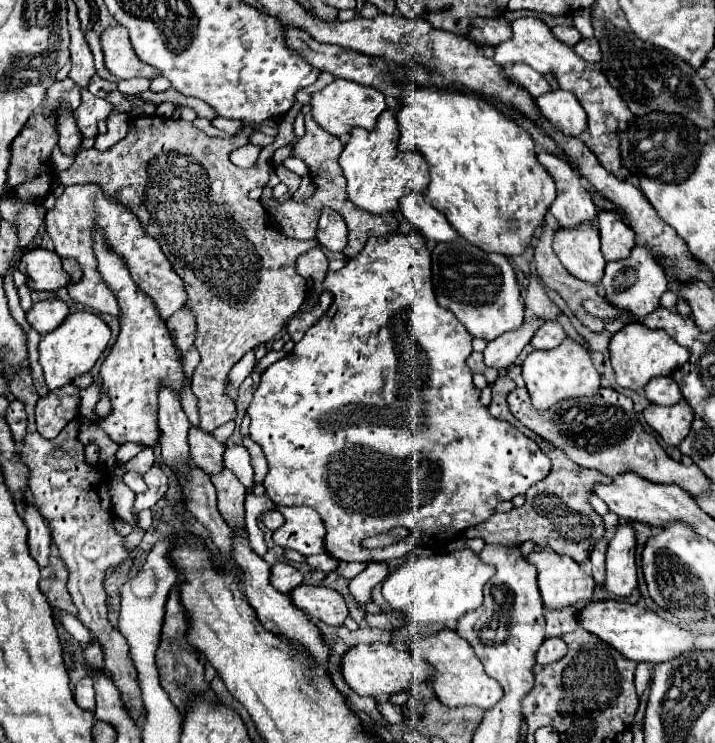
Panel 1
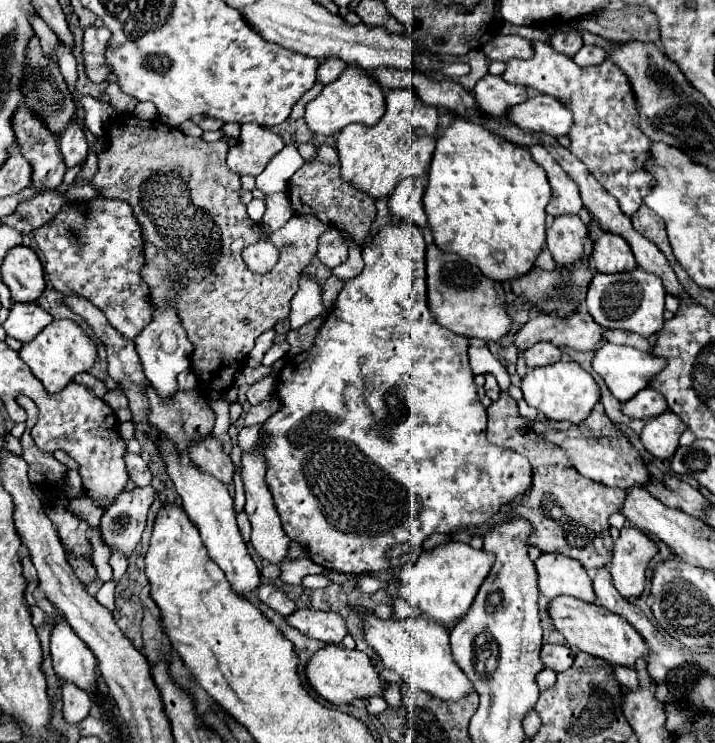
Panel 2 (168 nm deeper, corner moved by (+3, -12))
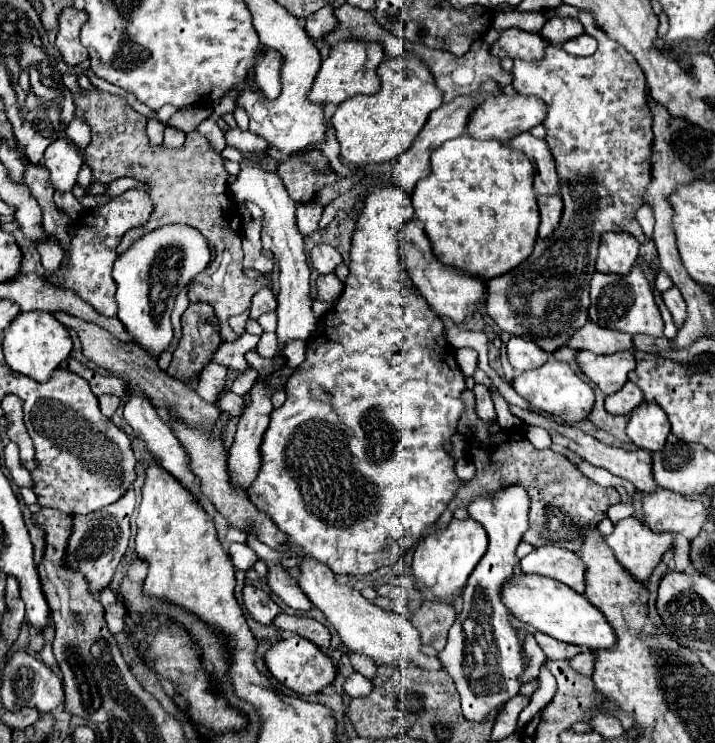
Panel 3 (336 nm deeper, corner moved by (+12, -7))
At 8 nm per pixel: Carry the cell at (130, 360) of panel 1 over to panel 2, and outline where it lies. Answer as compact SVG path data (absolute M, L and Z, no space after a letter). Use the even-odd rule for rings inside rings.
M109 390L109 392L103 396L103 400L105 400L105 404L109 404L109 408L115 408L115 412L117 412L119 408L127 408L127 398L125 398L125 394L119 392L119 390Z

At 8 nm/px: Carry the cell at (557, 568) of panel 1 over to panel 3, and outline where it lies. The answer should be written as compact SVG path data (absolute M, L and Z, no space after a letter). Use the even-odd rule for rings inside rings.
M544 545L544 547L532 549L532 553L528 553L520 561L520 567L524 573L538 573L538 575L552 577L556 581L566 583L574 591L584 593L586 567L580 555L572 551L564 551L554 545Z

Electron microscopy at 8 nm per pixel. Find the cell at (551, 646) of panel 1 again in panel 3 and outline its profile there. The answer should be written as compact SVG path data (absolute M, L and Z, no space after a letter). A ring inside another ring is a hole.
M536 633L536 641L548 659L572 659L574 655L578 655L582 651L576 645L560 643L558 639L552 639L550 635L544 635L544 633Z

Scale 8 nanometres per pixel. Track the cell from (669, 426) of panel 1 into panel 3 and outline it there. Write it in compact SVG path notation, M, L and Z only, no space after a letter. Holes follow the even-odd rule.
M648 401L636 407L636 411L632 411L626 427L626 435L632 439L632 443L650 453L660 451L664 447L668 433L670 423L668 417L664 415L664 409Z

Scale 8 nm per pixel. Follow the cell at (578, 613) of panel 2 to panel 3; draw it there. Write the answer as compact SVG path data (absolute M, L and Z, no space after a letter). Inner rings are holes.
M514 575L502 587L502 599L508 611L522 623L542 631L558 641L574 643L588 649L610 649L616 641L616 635L604 615L580 593L572 591L568 585L548 579L544 575Z

